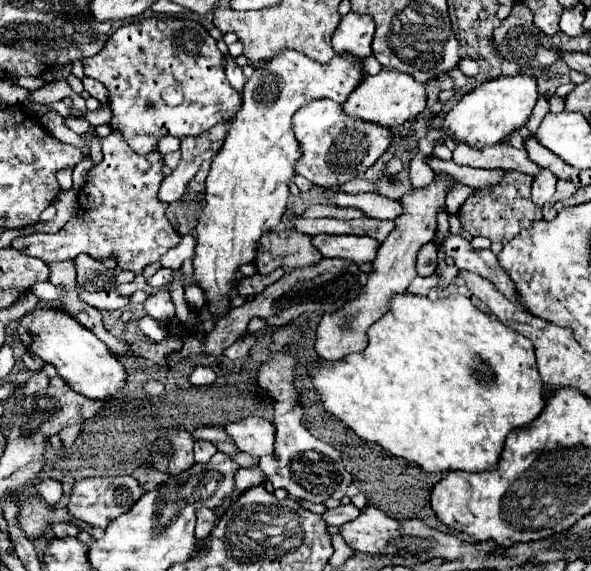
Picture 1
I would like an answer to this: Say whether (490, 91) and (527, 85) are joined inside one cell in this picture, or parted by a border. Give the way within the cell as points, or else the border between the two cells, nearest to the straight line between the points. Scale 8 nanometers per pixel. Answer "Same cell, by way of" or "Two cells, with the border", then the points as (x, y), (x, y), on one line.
Same cell, by way of (508, 87)

